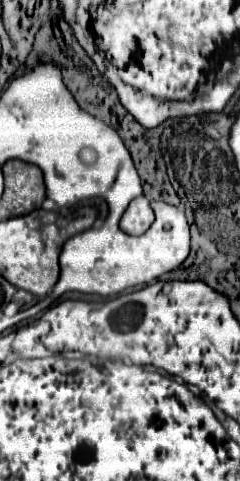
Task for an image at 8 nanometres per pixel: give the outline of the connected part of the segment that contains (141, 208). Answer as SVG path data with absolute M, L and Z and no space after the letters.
M137 196L121 216L121 230L133 236L139 236L153 224L153 220L155 216L149 206L149 200L145 196Z

